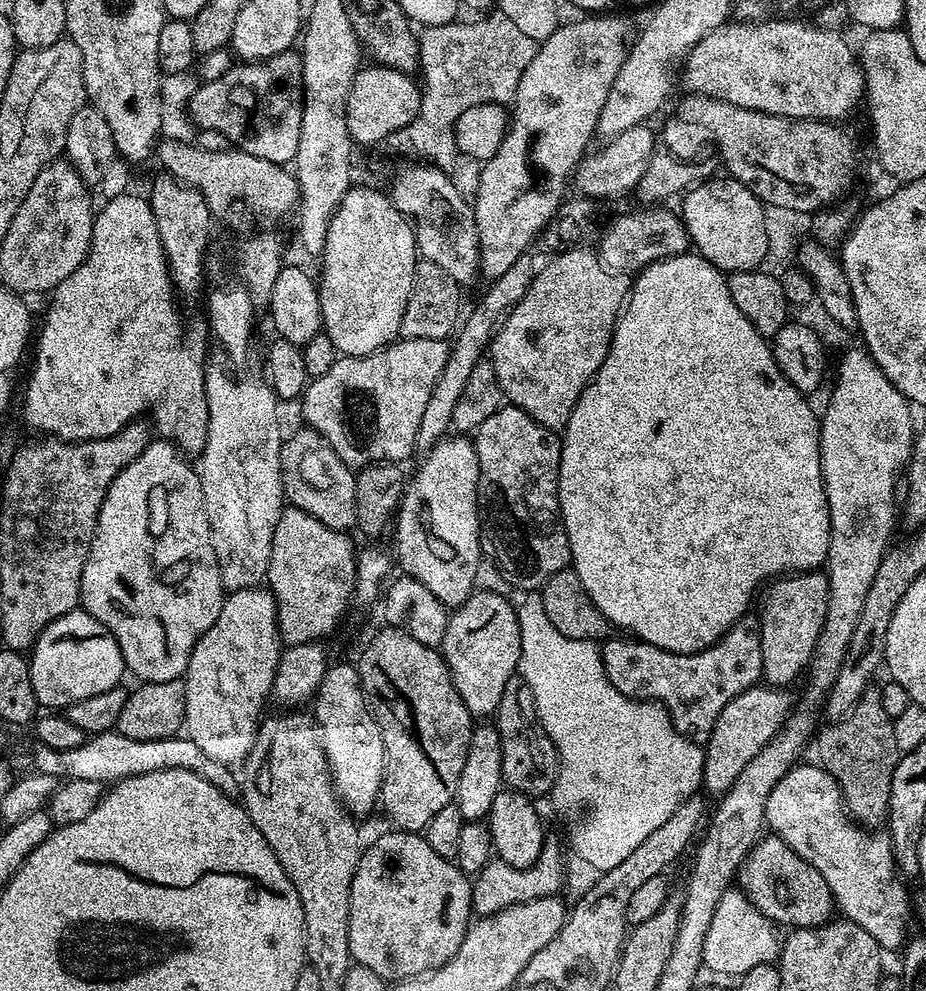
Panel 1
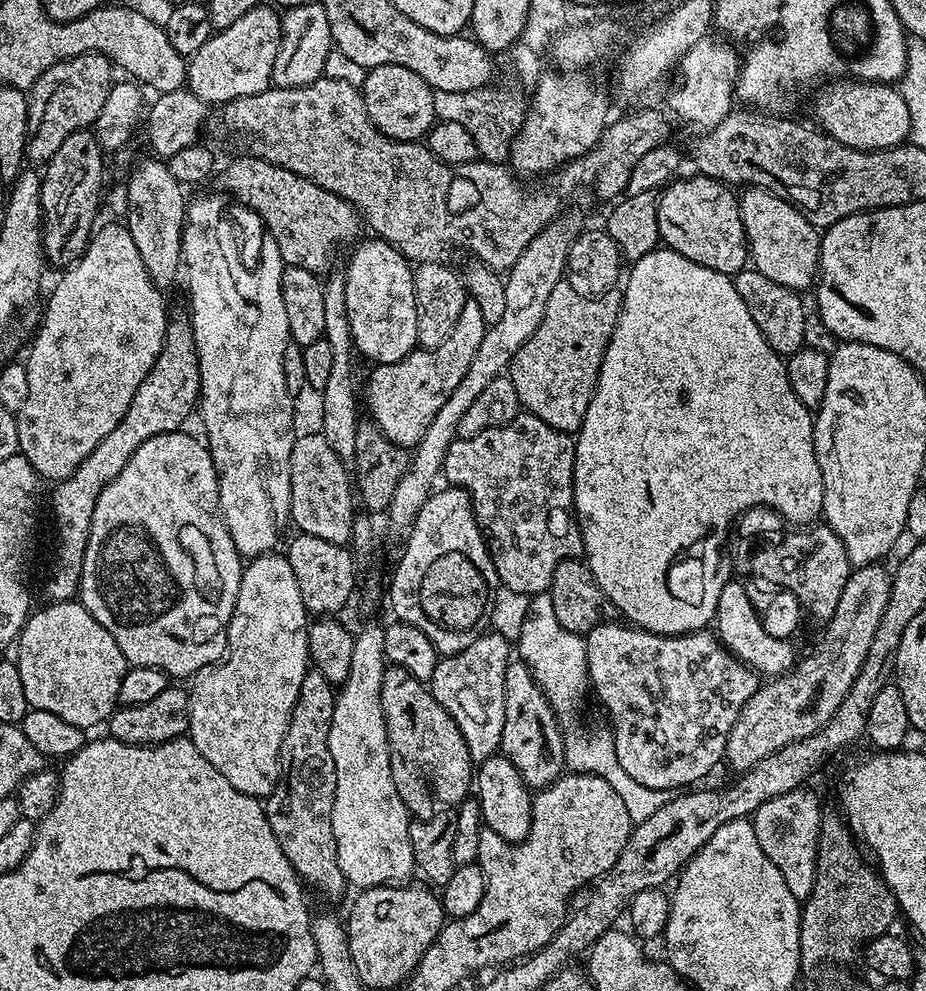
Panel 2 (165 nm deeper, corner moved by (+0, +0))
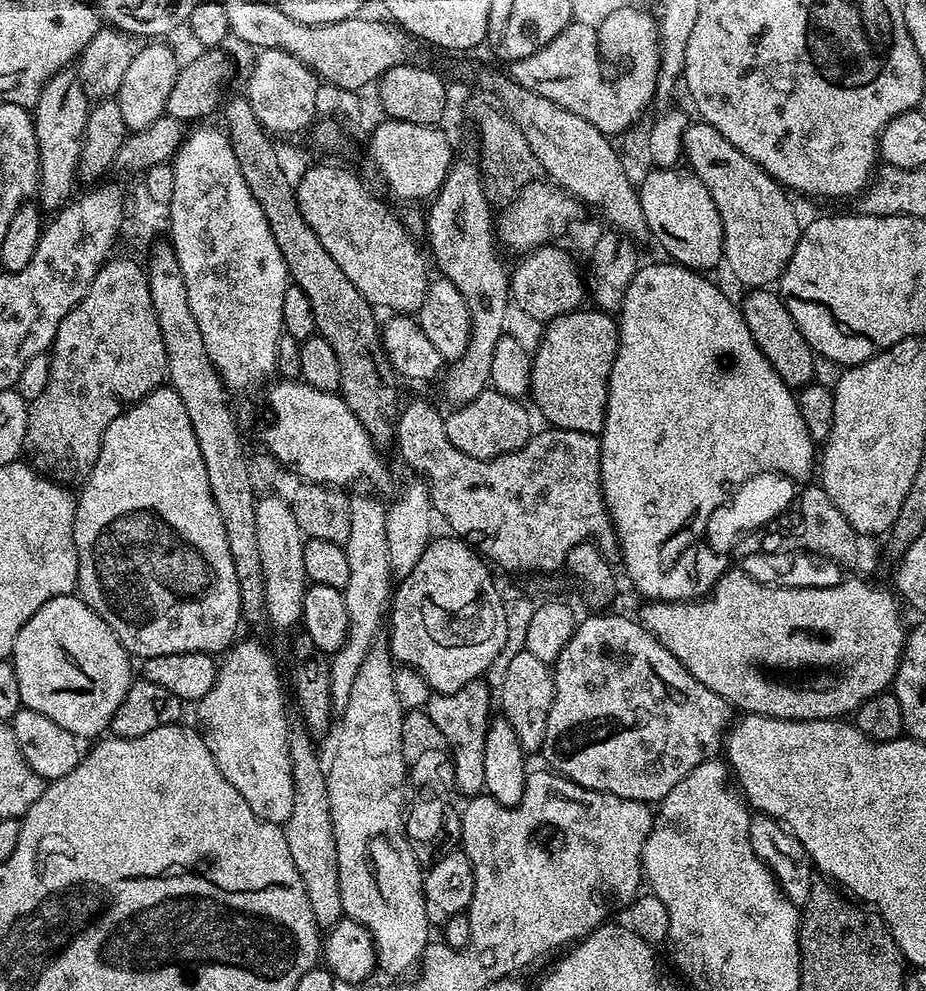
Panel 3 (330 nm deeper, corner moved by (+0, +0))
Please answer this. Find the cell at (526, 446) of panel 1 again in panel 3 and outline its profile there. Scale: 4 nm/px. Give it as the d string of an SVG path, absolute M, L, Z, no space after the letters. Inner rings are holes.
M412 400L408 405L399 409L396 418L395 447L400 447L400 456L413 468L413 473L419 474L426 481L432 493L432 506L437 517L440 516L449 524L451 531L464 543L472 545L485 561L491 562L497 569L505 568L508 572L556 572L564 568L564 559L574 546L588 541L603 541L603 536L611 537L614 529L612 517L608 515L608 507L604 504L604 491L600 485L600 437L590 432L566 430L565 428L545 427L545 432L537 431L518 450L495 456L492 460L479 460L470 458L470 454L462 454L446 438L444 433L444 416L432 404L423 404L420 400Z

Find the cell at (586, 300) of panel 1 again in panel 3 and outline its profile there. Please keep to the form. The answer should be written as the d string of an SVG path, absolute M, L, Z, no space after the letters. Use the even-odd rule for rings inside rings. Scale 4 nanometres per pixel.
M584 311L567 312L547 321L548 329L531 353L530 399L551 427L599 434L604 429L608 383L620 345L620 329L609 313Z

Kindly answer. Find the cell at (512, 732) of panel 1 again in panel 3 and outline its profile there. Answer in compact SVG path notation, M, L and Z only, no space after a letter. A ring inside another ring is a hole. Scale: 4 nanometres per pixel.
M522 651L514 654L514 659L510 661L510 666L506 666L506 678L502 678L502 686L498 690L498 708L502 711L503 719L510 722L510 726L514 726L514 734L518 734L518 742L523 746L525 753L539 753L544 747L544 739L546 738L546 722L550 718L550 710L554 702L554 694L556 693L556 680L554 672L549 665L542 662L542 658L534 658L534 654Z

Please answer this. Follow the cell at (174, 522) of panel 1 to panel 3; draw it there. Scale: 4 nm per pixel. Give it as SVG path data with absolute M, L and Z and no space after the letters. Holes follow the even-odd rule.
M171 386L156 388L143 400L118 414L118 418L114 418L110 426L106 426L98 458L79 492L74 518L74 546L78 550L78 595L105 620L110 630L114 630L124 649L136 658L187 652L217 654L216 652L223 653L231 649L237 639L236 627L241 627L242 624L238 578L234 574L234 562L230 558L230 545L226 542L226 526L222 526L222 514L218 514L218 506L214 506L214 494L210 494L206 462L202 462L202 450L198 450L198 438L194 438L194 426L190 426L190 414L186 414L182 398L178 398Z

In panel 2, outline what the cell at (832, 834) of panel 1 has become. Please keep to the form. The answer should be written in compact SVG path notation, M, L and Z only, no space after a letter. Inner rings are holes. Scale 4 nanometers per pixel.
M803 787L795 788L790 794L778 794L770 802L762 802L750 819L754 834L758 834L758 846L766 850L766 858L782 870L786 886L794 898L803 902L810 894L816 877L816 842L820 839L820 800L812 792L804 792Z

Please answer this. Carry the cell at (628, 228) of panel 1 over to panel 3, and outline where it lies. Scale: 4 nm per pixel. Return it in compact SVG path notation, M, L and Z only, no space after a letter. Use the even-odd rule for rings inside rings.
M555 243L545 244L543 248L533 248L523 257L524 260L510 272L510 296L528 316L547 322L564 316L567 312L575 312L586 300L586 280L580 277L580 268L576 260L568 252L556 248Z

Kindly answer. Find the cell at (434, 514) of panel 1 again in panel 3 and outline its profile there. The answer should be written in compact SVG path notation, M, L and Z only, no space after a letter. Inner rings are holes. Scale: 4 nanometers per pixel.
M437 535L429 540L428 548L422 558L418 558L414 570L410 570L408 577L395 585L390 596L392 629L386 637L393 661L397 665L416 669L433 693L460 690L471 680L481 679L506 642L505 601L500 600L500 592L492 581L493 569L472 545L455 535L447 535Z

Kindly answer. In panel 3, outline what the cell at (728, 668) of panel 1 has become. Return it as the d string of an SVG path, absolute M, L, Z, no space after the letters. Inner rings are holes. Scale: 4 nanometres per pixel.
M588 614L577 623L570 642L558 654L556 693L546 722L542 757L549 769L578 782L578 786L599 792L618 794L622 798L659 802L702 762L721 751L726 733L734 720L734 709L710 686L702 686L654 634L628 616Z

